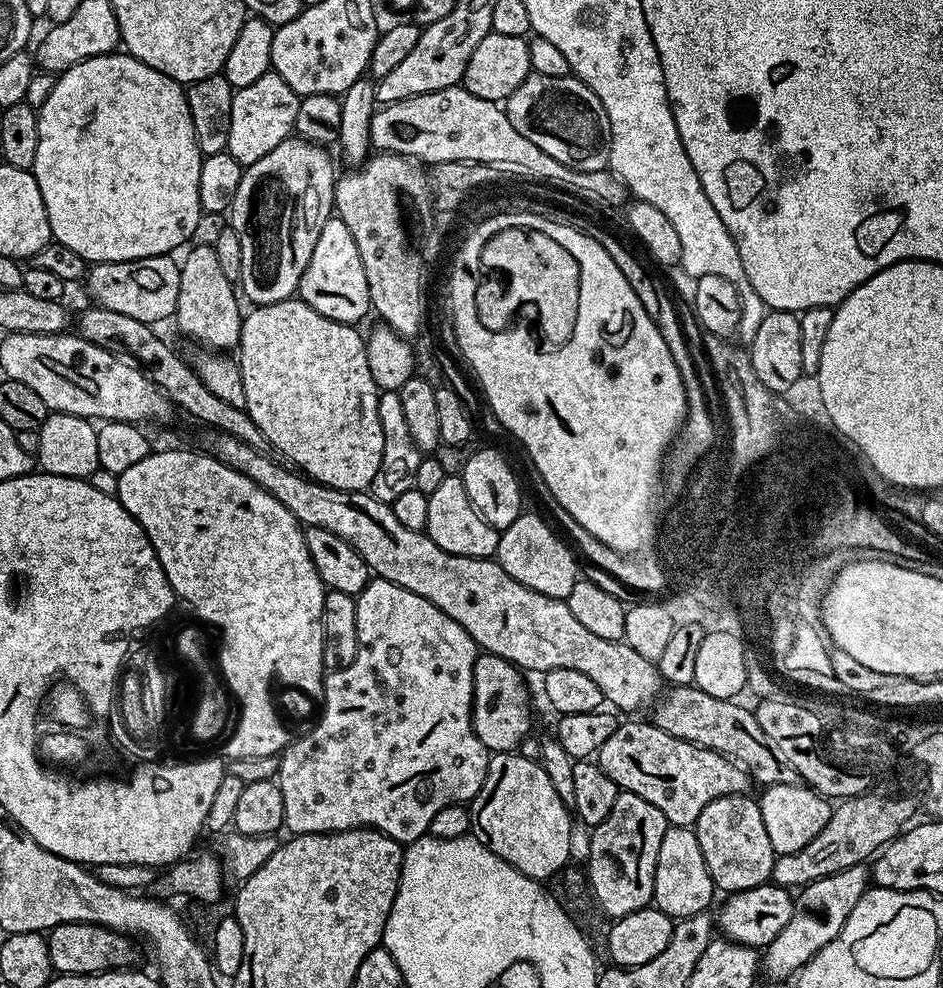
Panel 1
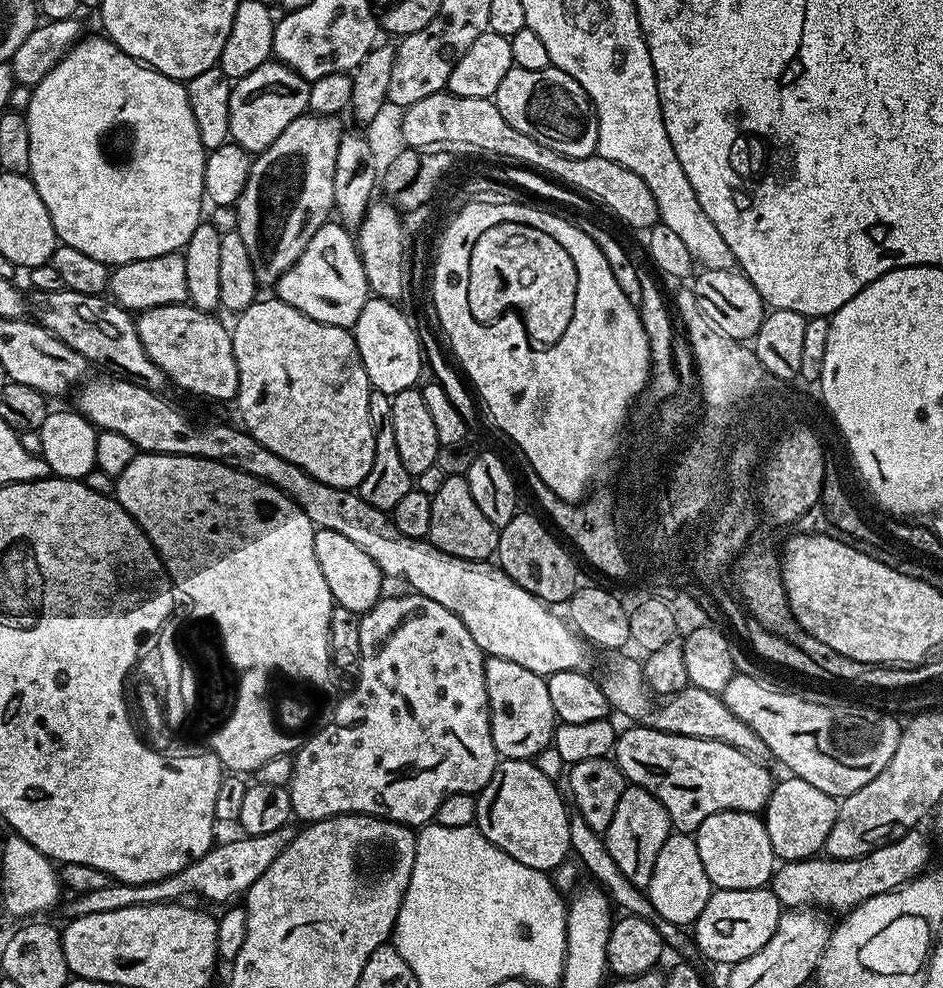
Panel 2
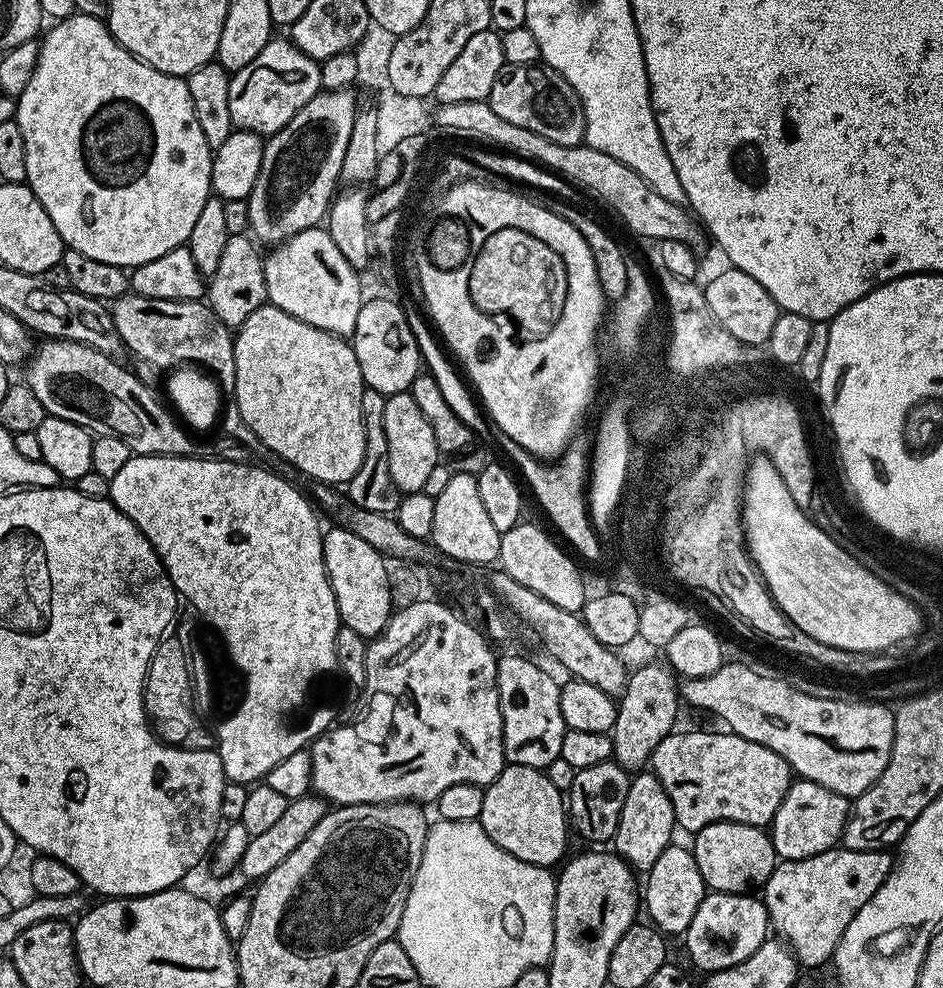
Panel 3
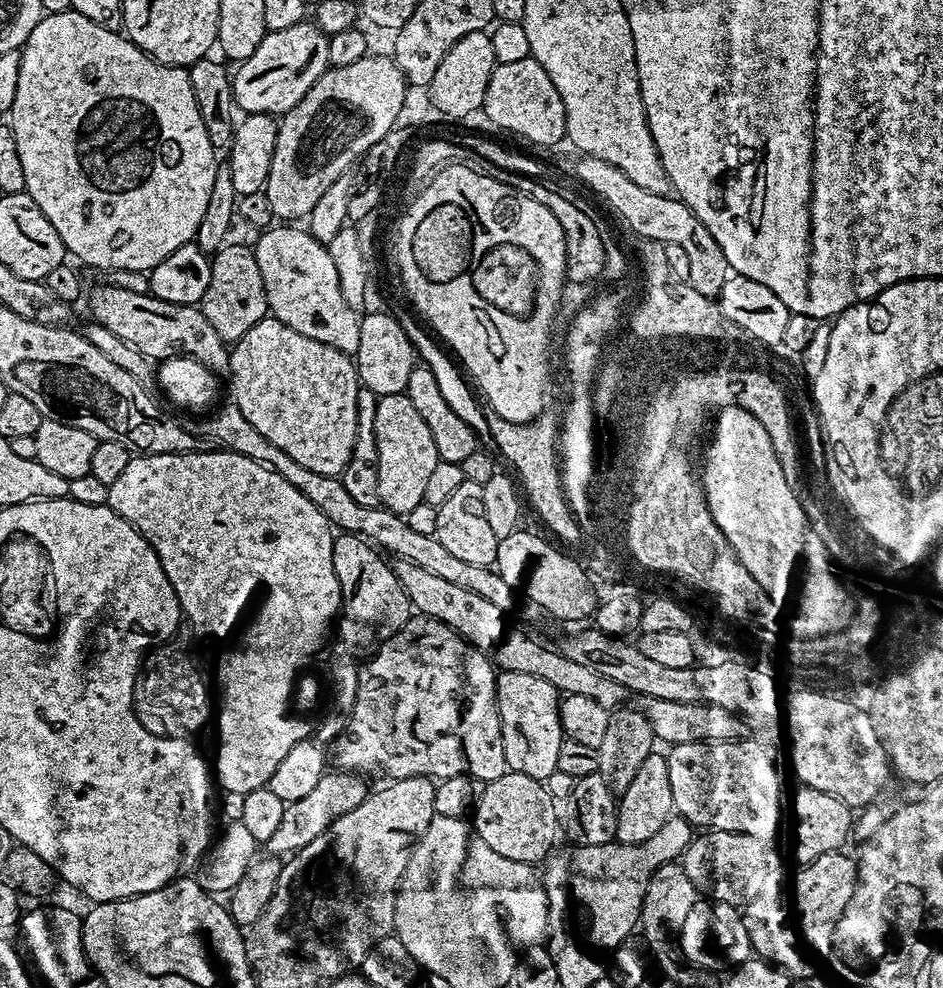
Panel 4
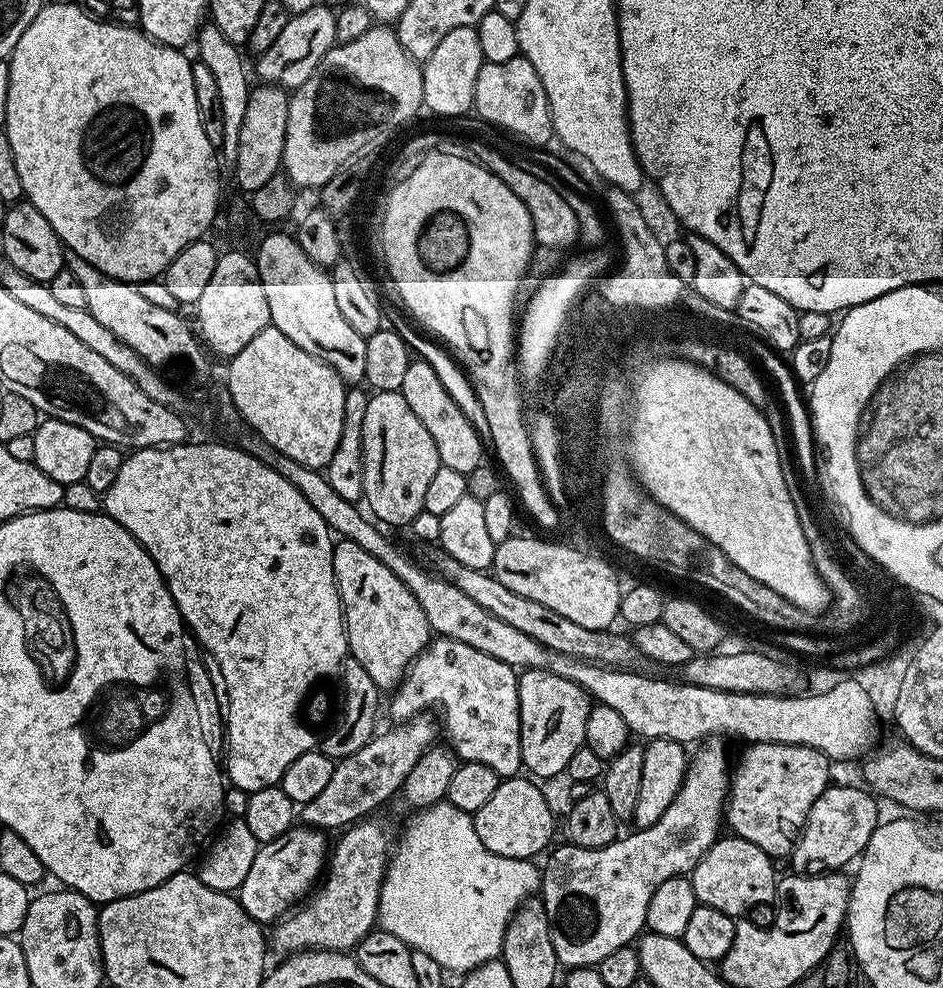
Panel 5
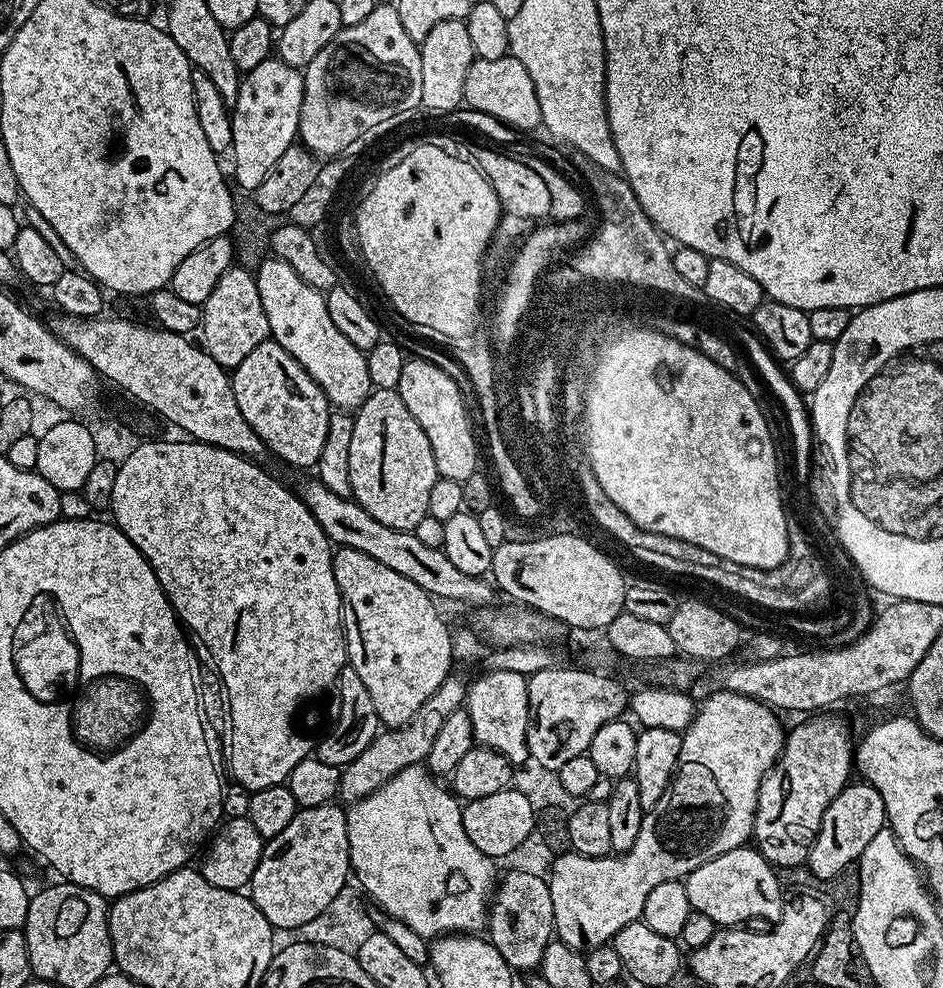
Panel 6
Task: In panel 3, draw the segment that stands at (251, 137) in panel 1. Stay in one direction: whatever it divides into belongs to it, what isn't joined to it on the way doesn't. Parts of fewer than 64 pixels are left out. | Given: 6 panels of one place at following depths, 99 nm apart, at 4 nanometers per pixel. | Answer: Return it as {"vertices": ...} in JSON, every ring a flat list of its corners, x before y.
{"vertices":[[273,38,242,70,231,73,230,118,242,132,257,132,265,138,273,136,310,98,314,98,320,87,320,65,298,50,291,39]]}

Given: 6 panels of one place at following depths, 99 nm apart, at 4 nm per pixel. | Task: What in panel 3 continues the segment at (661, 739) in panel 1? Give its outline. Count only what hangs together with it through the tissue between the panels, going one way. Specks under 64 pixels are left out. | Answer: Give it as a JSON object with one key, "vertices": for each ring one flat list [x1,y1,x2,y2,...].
{"vertices":[[673,731,662,738,652,752,650,770,662,782,662,790,670,798,670,806,674,806,676,823,689,834,701,832,719,820,729,820,739,824,749,824,755,828,771,825,774,814,786,794,786,790,794,783,792,767,774,750,762,746,758,742,750,742,730,731,720,732,680,732]]}

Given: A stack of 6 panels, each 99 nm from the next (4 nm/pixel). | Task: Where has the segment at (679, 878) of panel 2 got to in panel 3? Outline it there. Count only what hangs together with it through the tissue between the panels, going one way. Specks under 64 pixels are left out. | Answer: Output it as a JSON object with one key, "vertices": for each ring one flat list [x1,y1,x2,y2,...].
{"vertices":[[679,842,669,844,647,872,646,880,648,885,642,888,642,904,648,907,647,919,669,937,679,937,690,922,694,922,694,914,698,914,698,906,706,895,706,885,691,847,684,845,683,848]]}

